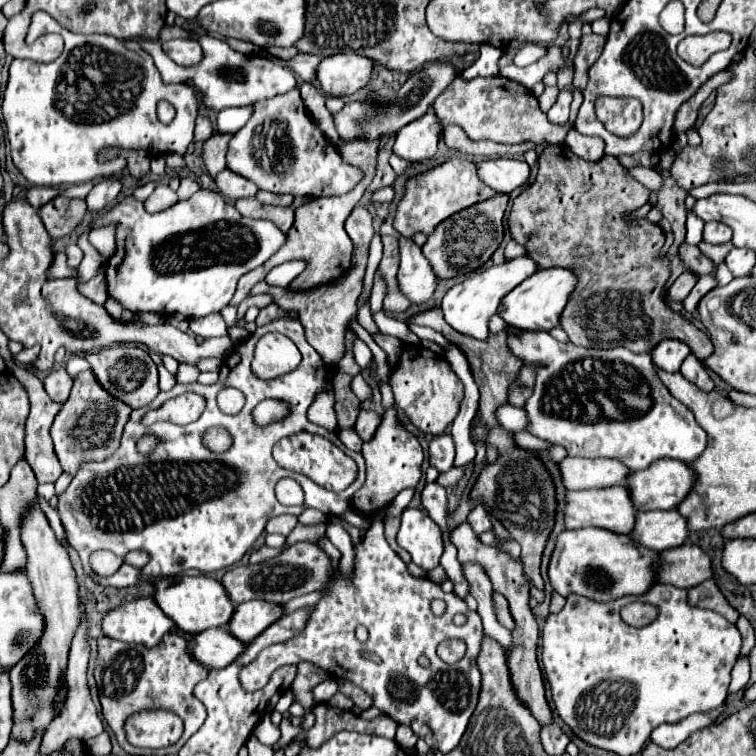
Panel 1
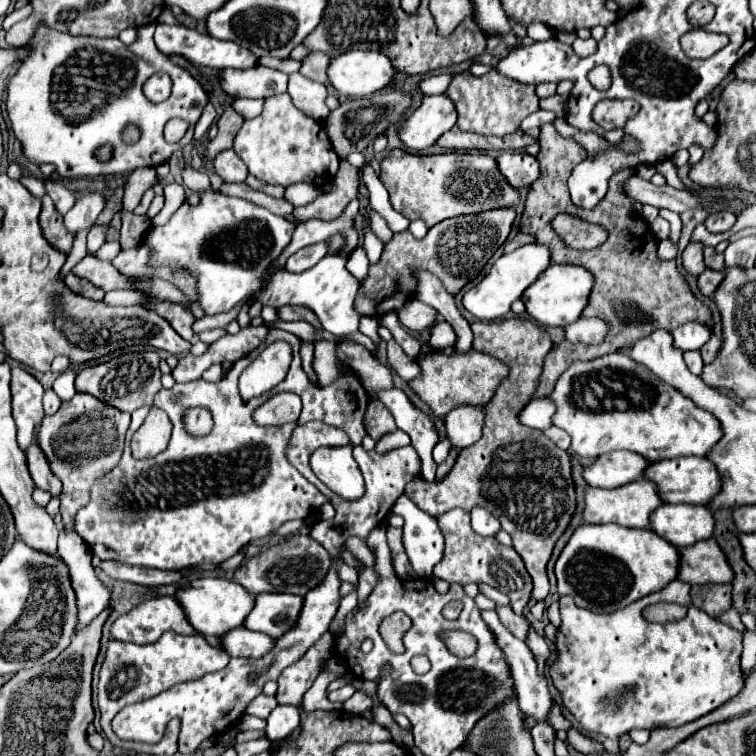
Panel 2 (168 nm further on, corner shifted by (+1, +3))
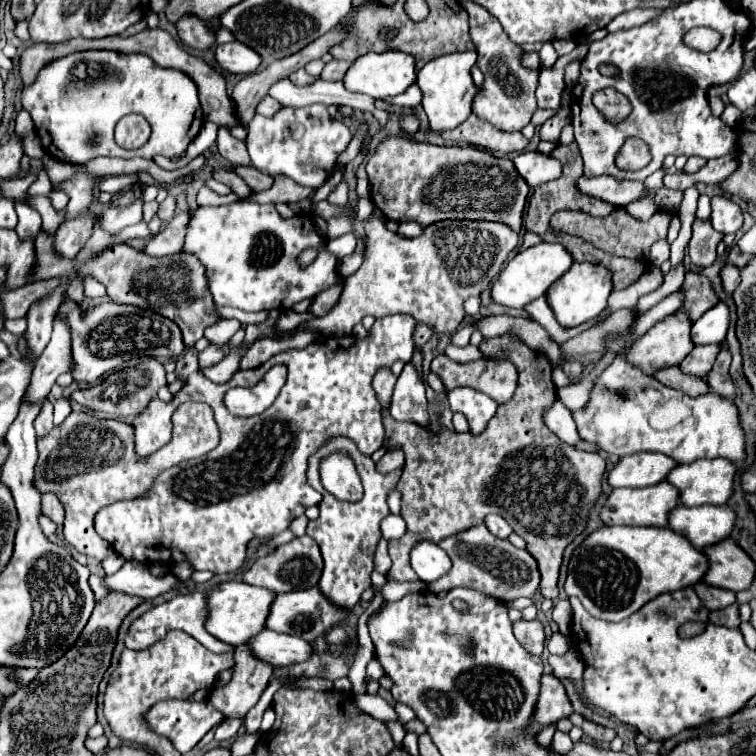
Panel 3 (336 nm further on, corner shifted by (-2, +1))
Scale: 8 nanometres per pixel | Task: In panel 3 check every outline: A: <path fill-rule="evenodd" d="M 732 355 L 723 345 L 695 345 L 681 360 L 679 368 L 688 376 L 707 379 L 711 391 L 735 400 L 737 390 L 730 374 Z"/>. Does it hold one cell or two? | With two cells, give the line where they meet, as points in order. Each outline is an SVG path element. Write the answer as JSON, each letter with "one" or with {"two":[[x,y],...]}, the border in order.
{"A":{"two":[[723,348],[716,355],[715,362],[707,374],[707,378]]}}

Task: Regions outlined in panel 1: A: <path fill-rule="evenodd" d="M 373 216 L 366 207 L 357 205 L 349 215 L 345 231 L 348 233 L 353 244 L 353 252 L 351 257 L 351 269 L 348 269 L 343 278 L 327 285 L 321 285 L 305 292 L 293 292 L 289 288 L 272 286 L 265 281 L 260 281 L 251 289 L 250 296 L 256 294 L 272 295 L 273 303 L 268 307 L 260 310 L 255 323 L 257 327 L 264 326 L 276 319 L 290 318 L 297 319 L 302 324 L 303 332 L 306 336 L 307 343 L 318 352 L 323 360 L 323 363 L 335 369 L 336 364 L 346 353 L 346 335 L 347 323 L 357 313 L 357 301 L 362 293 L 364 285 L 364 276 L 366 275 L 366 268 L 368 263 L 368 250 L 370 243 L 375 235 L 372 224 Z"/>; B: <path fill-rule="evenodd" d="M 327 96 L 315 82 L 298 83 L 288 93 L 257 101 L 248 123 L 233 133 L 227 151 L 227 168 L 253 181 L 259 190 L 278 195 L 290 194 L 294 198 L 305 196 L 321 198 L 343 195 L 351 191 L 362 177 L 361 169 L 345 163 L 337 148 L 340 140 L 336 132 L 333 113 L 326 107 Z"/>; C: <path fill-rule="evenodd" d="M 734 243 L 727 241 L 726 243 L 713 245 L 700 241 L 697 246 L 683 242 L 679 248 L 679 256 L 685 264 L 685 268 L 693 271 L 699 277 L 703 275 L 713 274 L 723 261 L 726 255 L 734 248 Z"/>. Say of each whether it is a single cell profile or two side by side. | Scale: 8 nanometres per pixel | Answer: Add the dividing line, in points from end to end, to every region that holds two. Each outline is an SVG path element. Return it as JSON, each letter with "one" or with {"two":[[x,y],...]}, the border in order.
{"A":{"two":[[274,302],[282,308],[293,309],[299,317]]},"B":{"two":[[297,87],[301,103],[307,113],[336,145]]},"C":{"two":[[697,245],[697,248],[715,267]]}}

